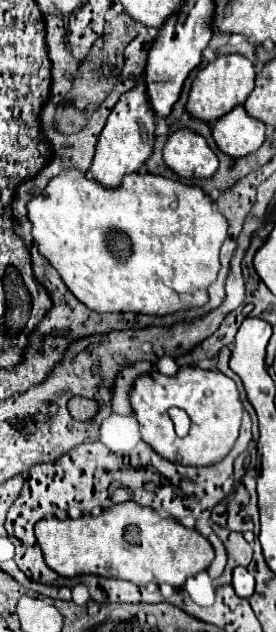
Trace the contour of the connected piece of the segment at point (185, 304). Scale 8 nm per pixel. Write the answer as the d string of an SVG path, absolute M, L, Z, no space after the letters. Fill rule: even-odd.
M68 168L66 172L58 174L56 178L52 178L48 182L48 186L44 188L42 194L34 196L28 204L28 220L32 222L32 238L38 246L38 252L56 268L56 272L60 274L60 278L64 280L64 284L68 286L68 290L90 310L96 312L134 312L134 314L152 314L152 316L164 316L164 314L174 314L178 310L188 310L194 306L204 306L208 302L208 286L216 280L218 272L220 272L220 262L218 262L218 252L220 246L226 238L226 230L228 230L228 222L224 220L224 216L214 208L212 200L204 194L202 188L198 186L188 186L180 180L172 180L172 178L164 178L158 174L150 174L150 172L136 172L136 174L126 174L122 184L116 188L108 188L108 186L100 186L94 178L86 178L86 174L82 174L76 168Z

